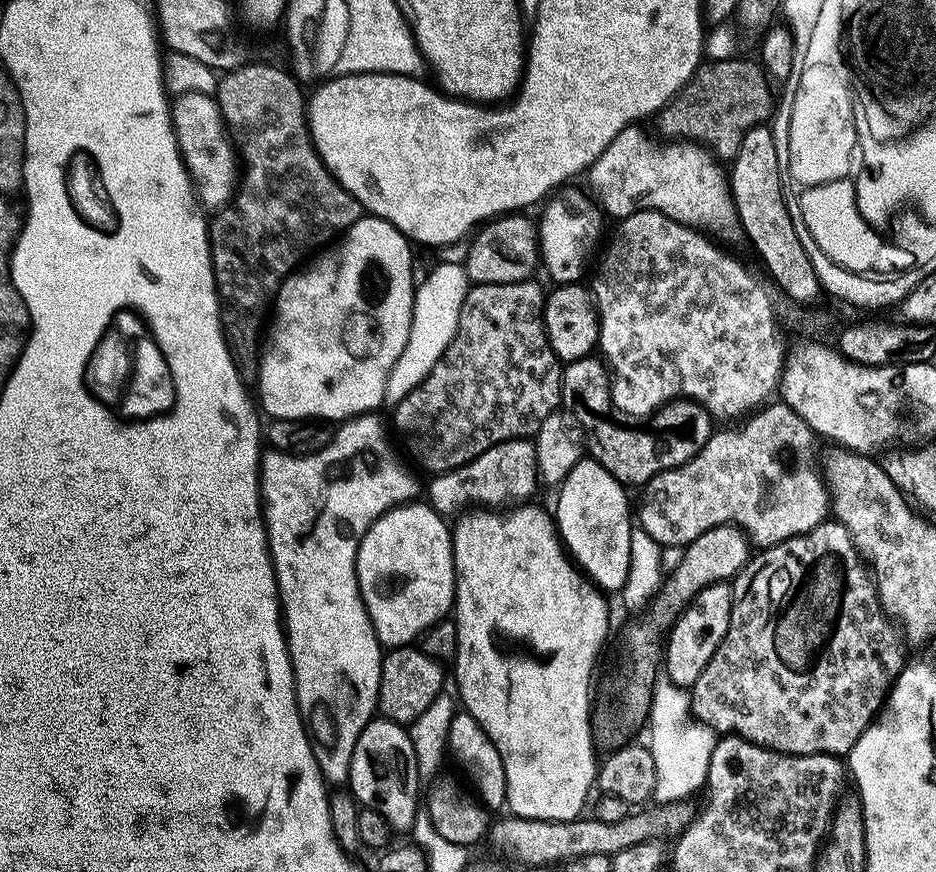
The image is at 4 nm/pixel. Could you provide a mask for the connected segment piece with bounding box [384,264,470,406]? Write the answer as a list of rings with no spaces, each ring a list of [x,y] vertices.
[[[440,264],[416,289],[416,305],[414,306],[414,322],[410,330],[410,342],[406,342],[406,350],[402,358],[392,367],[388,379],[388,389],[384,395],[389,405],[400,403],[419,386],[438,366],[440,359],[446,354],[450,342],[458,334],[460,311],[468,297],[470,281],[468,273],[456,264]]]

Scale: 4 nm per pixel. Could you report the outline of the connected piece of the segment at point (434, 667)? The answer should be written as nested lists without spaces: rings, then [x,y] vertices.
[[[418,646],[393,648],[385,655],[380,683],[378,712],[385,720],[395,724],[411,726],[434,706],[434,702],[445,691],[444,668],[441,661],[430,658]]]

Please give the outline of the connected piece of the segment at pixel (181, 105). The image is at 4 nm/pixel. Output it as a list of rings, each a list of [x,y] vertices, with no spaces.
[[[203,90],[175,97],[172,104],[172,125],[176,128],[176,137],[184,164],[192,176],[192,185],[196,187],[196,199],[200,201],[203,211],[208,214],[219,214],[232,205],[238,195],[238,149],[224,122],[220,105],[211,95]]]

